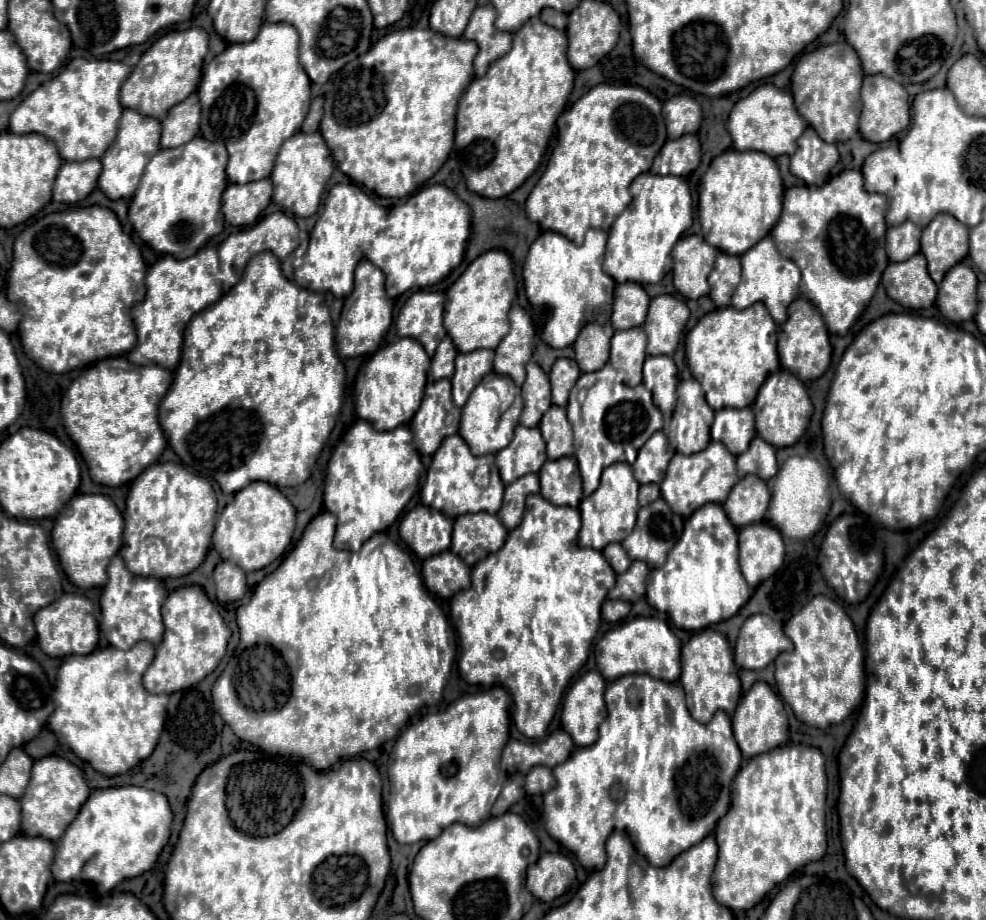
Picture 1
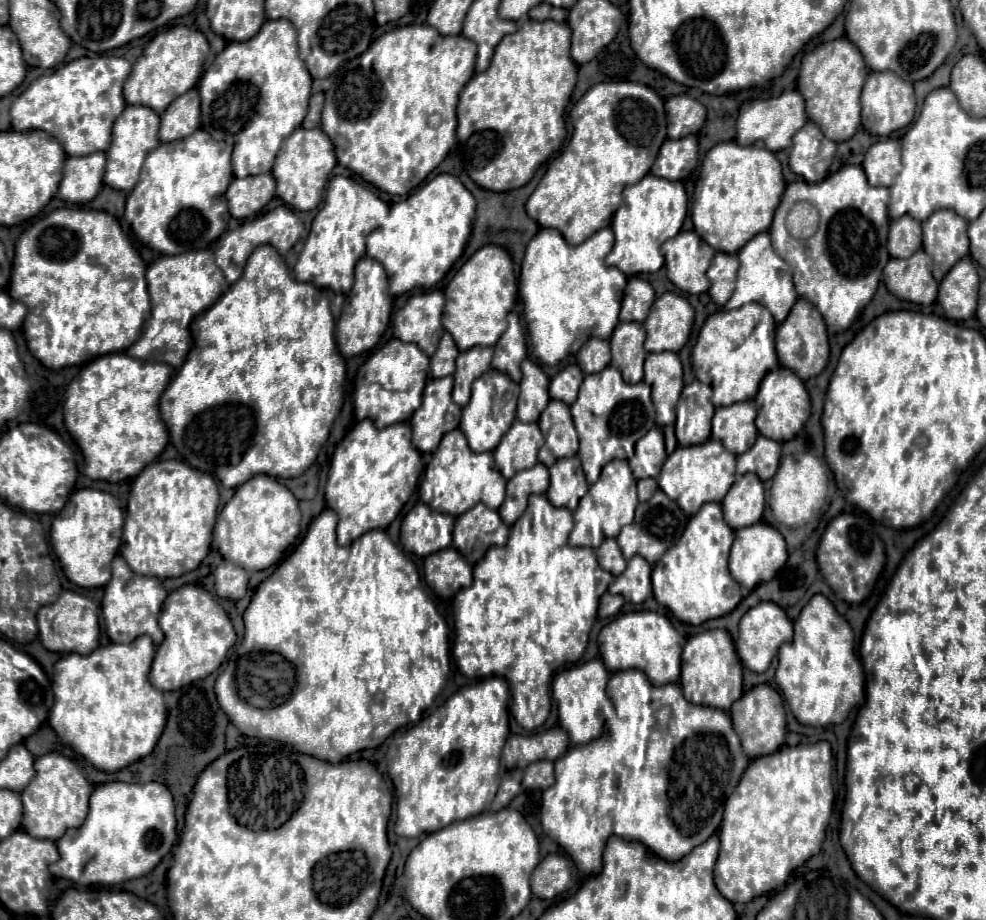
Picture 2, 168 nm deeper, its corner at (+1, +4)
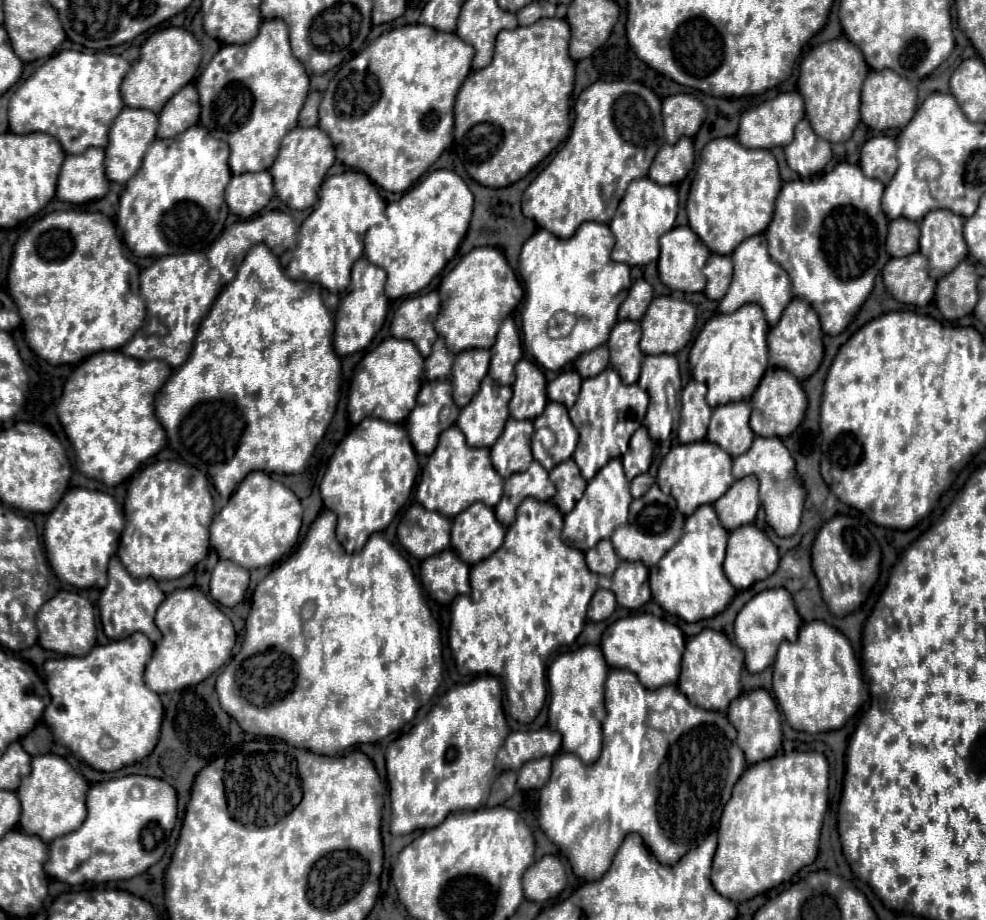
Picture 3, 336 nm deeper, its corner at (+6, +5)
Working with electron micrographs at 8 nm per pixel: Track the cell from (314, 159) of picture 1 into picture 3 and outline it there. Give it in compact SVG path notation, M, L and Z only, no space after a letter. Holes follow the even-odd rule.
M317 126L293 128L283 138L281 150L279 150L273 166L269 168L277 196L293 210L311 208L317 200L317 192L319 192L319 186L321 186L327 170L333 166L333 160L335 160L335 148L323 130L319 130Z

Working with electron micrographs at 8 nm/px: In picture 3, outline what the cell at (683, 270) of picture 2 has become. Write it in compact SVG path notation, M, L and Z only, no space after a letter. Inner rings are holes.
M677 226L663 234L659 276L665 286L681 292L701 292L705 288L705 252L711 254L689 226Z

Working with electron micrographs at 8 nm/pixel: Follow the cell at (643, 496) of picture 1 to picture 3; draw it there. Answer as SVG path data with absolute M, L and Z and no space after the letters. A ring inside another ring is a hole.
M649 474L637 476L637 478L631 482L631 494L633 494L633 498L641 498L641 496L651 488L653 482L655 482L655 480L653 480Z

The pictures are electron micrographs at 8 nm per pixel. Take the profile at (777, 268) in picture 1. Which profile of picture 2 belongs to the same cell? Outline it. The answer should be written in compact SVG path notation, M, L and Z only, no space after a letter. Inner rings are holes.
M758 233L754 239L750 239L740 251L738 251L738 279L736 279L736 289L730 297L730 301L724 305L724 309L738 309L746 303L764 303L764 307L768 307L768 311L772 311L772 317L782 323L788 315L788 311L792 309L792 305L796 303L798 295L792 283L792 267L780 259L770 243L770 235L768 233Z

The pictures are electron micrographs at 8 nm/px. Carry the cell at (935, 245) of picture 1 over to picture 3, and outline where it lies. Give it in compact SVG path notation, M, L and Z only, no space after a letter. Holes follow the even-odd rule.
M931 210L921 220L919 252L929 260L929 276L933 280L939 280L965 260L967 246L963 238L963 222L965 218L951 210Z

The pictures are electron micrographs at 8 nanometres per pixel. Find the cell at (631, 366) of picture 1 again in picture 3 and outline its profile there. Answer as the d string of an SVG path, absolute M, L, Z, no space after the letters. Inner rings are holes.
M621 320L611 330L607 348L611 352L611 366L619 372L621 380L635 384L641 370L643 352L639 348L641 326L633 320Z

